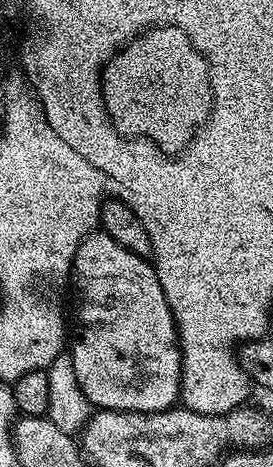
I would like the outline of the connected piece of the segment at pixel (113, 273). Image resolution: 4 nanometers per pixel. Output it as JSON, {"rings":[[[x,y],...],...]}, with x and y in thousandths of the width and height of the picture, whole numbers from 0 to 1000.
{"rings":[[[370,497],[326,501],[278,531],[271,574],[264,580],[264,612],[286,619],[286,638],[300,649],[286,655],[286,690],[300,700],[286,707],[286,726],[260,730],[249,756],[264,779],[278,788],[278,814],[308,839],[319,863],[359,878],[465,878],[469,882],[513,882],[516,887],[568,887],[590,878],[619,878],[656,859],[667,831],[667,745],[652,730],[652,692],[645,677],[623,666],[623,642],[601,634],[590,593],[564,578],[560,567],[538,555],[469,540],[469,531],[440,531],[410,505]]]}

